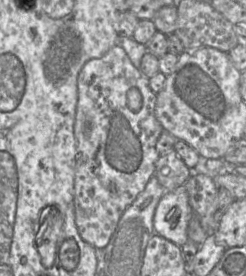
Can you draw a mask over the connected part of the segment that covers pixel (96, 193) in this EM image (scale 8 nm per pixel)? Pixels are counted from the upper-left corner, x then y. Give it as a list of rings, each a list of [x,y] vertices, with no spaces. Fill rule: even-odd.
[[[119,45],[113,46],[105,55],[100,58],[94,58],[85,63],[77,78],[78,87],[78,102],[76,108],[76,117],[74,123],[75,135],[75,188],[74,188],[74,213],[75,224],[77,230],[84,241],[95,247],[96,249],[104,248],[115,231],[119,219],[129,205],[137,198],[144,190],[150,178],[155,174],[156,162],[159,158],[159,153],[156,149],[156,143],[160,137],[163,127],[155,116],[156,96],[150,86],[149,79],[136,68],[125,50]],[[136,88],[142,95],[142,107],[138,111],[133,111],[128,106],[127,93],[130,89]]]

